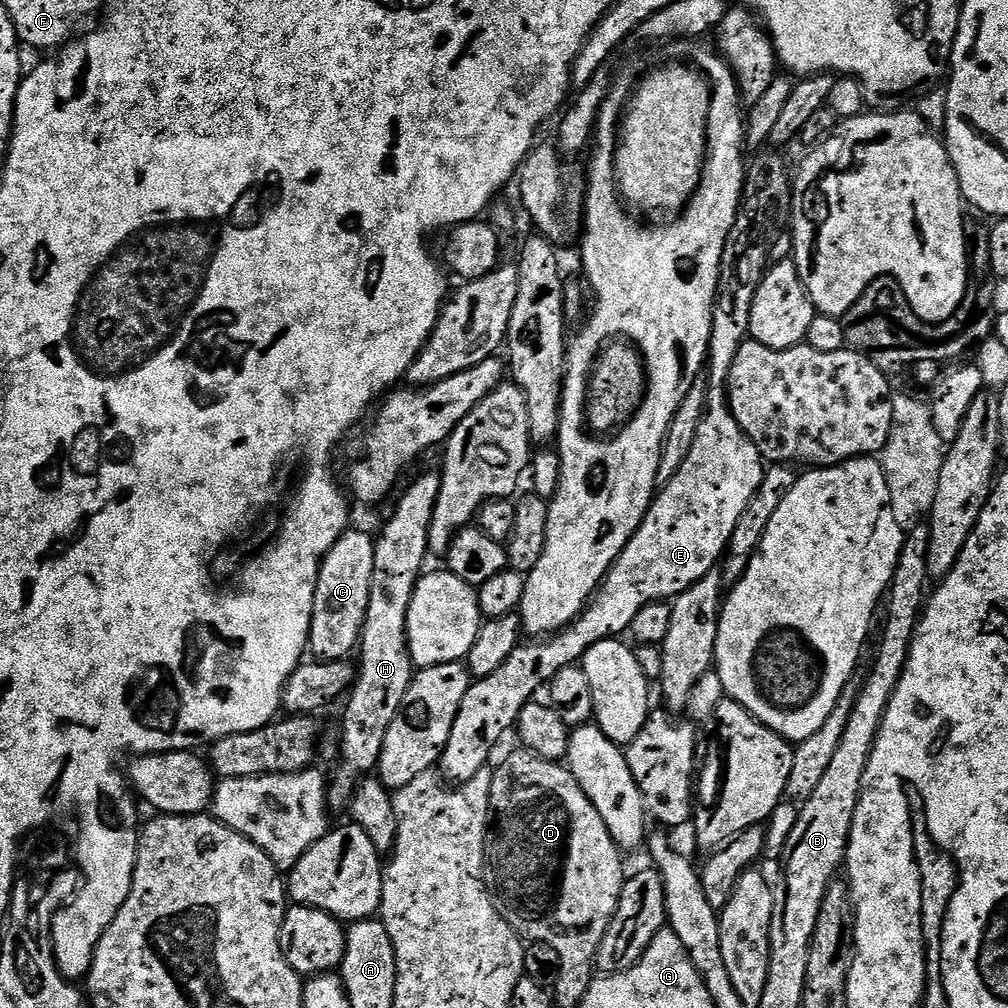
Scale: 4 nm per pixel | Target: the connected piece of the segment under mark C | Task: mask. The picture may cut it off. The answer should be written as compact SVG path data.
M343 532L320 563L308 647L318 660L343 660L357 651L370 602L370 578L374 575L376 541L364 532Z

